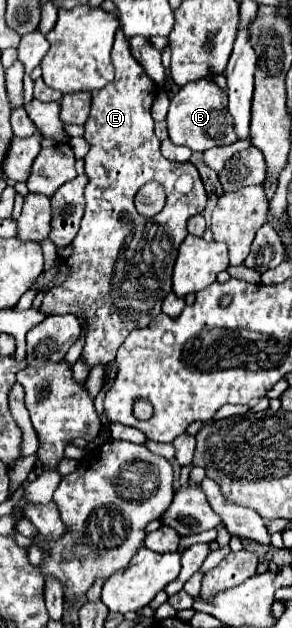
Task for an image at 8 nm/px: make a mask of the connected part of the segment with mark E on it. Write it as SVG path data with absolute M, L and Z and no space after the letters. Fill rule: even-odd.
M117 29L115 45L111 51L115 65L115 81L101 91L93 91L91 115L85 123L85 139L91 145L91 151L85 155L85 173L89 183L85 187L85 217L81 229L73 239L73 253L65 261L69 275L63 283L55 285L45 293L41 311L45 315L75 315L85 323L85 347L81 361L87 369L95 365L105 365L115 359L117 349L133 329L147 327L155 315L161 313L161 303L171 291L171 273L177 259L177 249L187 237L187 219L201 213L207 203L207 193L201 181L201 175L193 163L173 163L161 155L161 141L153 133L151 105L155 101L155 83L145 73L141 63L131 53L131 41L125 37L123 29ZM149 181L165 185L167 203L165 209L151 219L145 219L137 213L133 197Z

